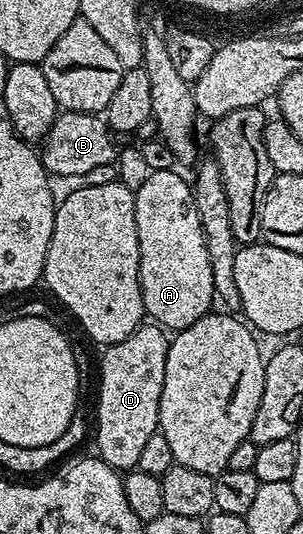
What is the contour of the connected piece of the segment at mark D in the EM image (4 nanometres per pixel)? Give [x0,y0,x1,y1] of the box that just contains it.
[96,324,170,472]

